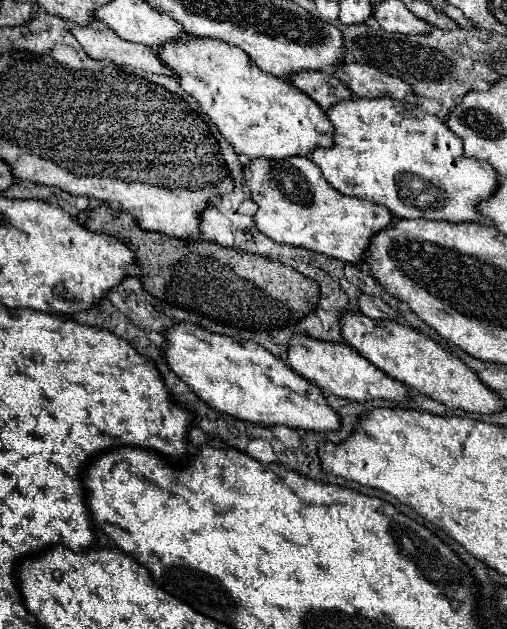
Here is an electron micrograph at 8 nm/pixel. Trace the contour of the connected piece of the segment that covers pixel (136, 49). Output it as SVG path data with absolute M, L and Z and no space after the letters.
M93 22L89 26L73 26L73 36L95 60L109 60L115 66L131 68L135 72L173 76L173 70L167 64L161 64L155 48L121 40L107 24Z

